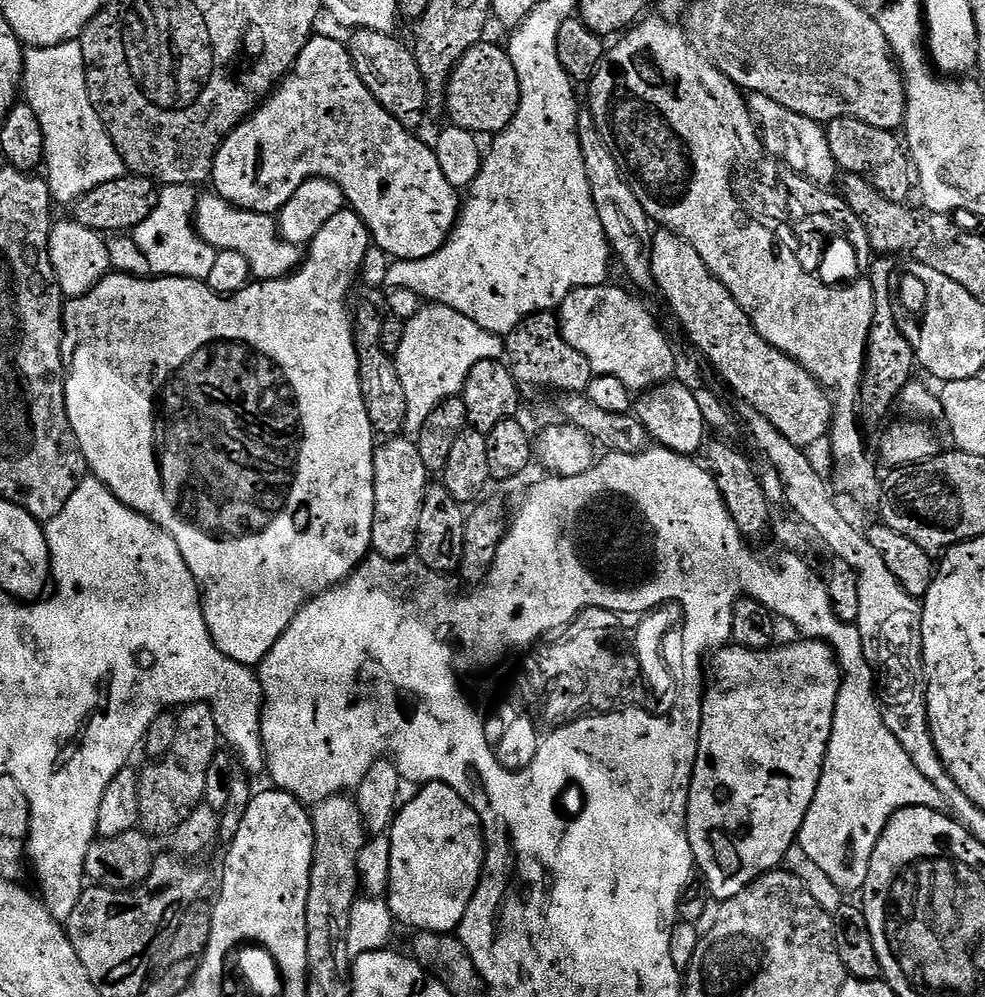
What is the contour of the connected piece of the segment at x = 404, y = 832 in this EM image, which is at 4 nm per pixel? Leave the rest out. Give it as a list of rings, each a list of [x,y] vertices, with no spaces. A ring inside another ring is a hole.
[[[425,784],[408,805],[396,813],[387,833],[390,842],[390,876],[386,899],[397,925],[405,924],[416,932],[455,933],[466,906],[474,894],[484,868],[484,828],[478,814],[458,793],[445,784]]]

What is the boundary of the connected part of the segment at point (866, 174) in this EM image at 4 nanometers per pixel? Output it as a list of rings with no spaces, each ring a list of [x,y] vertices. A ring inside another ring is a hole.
[[[849,116],[827,121],[826,131],[828,133],[828,141],[830,142],[830,154],[834,154],[837,169],[844,172],[853,172],[861,176],[862,179],[868,180],[870,186],[874,186],[874,190],[878,190],[886,198],[890,198],[890,202],[895,204],[909,203],[910,198],[908,198],[908,195],[911,192],[913,195],[914,192],[914,176],[910,171],[910,160],[906,155],[905,145],[895,131],[887,132]]]

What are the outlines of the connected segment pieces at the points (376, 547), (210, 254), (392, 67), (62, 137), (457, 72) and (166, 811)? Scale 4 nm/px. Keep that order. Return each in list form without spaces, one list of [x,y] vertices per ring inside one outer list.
[[[403,435],[385,439],[377,447],[374,454],[374,522],[372,523],[371,551],[377,552],[377,557],[401,560],[411,557],[416,546],[416,527],[418,514],[422,510],[424,491],[430,483],[430,473],[422,462],[422,454],[418,454],[415,443]]]
[[[165,184],[155,197],[152,213],[132,231],[132,239],[145,255],[153,275],[190,277],[207,281],[216,259],[216,249],[196,232],[194,213],[198,192],[191,184]]]
[[[357,28],[349,36],[352,37],[347,37],[346,47],[366,90],[370,90],[377,102],[391,116],[396,117],[404,128],[416,130],[420,124],[420,115],[428,108],[428,91],[418,70],[415,51],[387,32]]]
[[[68,40],[64,44],[55,44],[45,48],[28,48],[24,53],[24,74],[22,77],[22,96],[38,114],[38,126],[42,126],[44,139],[44,164],[48,173],[48,193],[58,205],[71,206],[80,196],[90,190],[102,186],[102,182],[110,182],[114,178],[125,175],[126,169],[110,134],[102,126],[102,118],[94,110],[90,102],[90,94],[86,86],[86,62],[82,54],[79,40]]]
[[[475,44],[456,64],[448,80],[446,113],[453,125],[468,132],[499,134],[514,118],[520,101],[518,74],[514,74],[514,62],[510,62],[507,51],[496,44]]]
[[[206,702],[183,705],[179,709],[176,721],[178,734],[174,738],[174,746],[170,746],[165,756],[159,757],[155,762],[148,762],[145,768],[139,769],[140,824],[143,831],[156,838],[167,837],[168,833],[184,822],[203,801],[206,774],[210,770],[212,759],[218,755],[216,744],[221,743],[214,714]]]

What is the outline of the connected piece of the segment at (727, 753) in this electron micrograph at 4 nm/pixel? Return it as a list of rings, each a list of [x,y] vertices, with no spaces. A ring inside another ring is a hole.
[[[811,638],[797,639],[797,644],[788,644],[785,648],[741,648],[725,646],[711,657],[712,677],[707,677],[702,693],[702,703],[698,708],[698,735],[696,741],[696,761],[692,771],[692,781],[688,791],[688,837],[692,853],[696,859],[696,868],[704,875],[706,892],[713,901],[723,902],[734,898],[750,882],[754,882],[766,872],[779,869],[784,863],[784,856],[797,843],[797,836],[811,800],[818,788],[823,760],[830,742],[831,728],[834,726],[835,702],[841,680],[840,666],[837,664],[833,648],[823,640]]]

